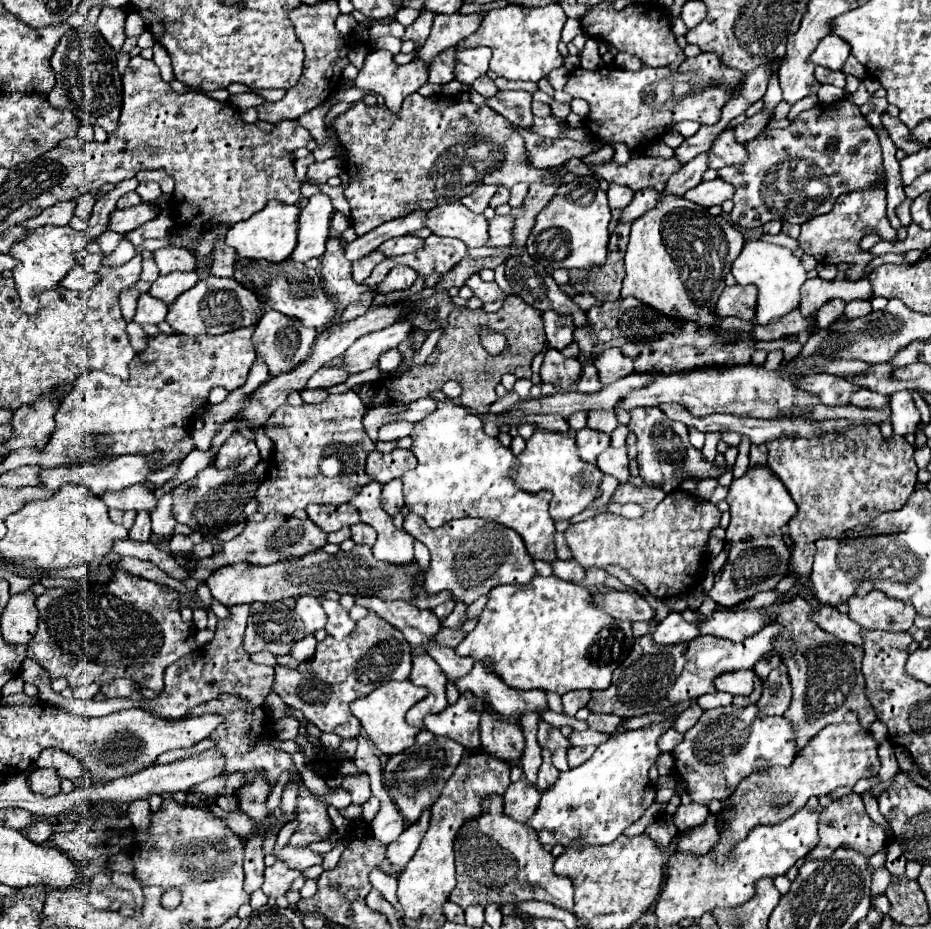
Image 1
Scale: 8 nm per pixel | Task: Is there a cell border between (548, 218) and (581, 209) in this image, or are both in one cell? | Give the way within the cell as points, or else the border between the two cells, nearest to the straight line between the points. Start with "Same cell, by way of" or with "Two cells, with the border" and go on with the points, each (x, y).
Same cell, by way of (562, 208)

